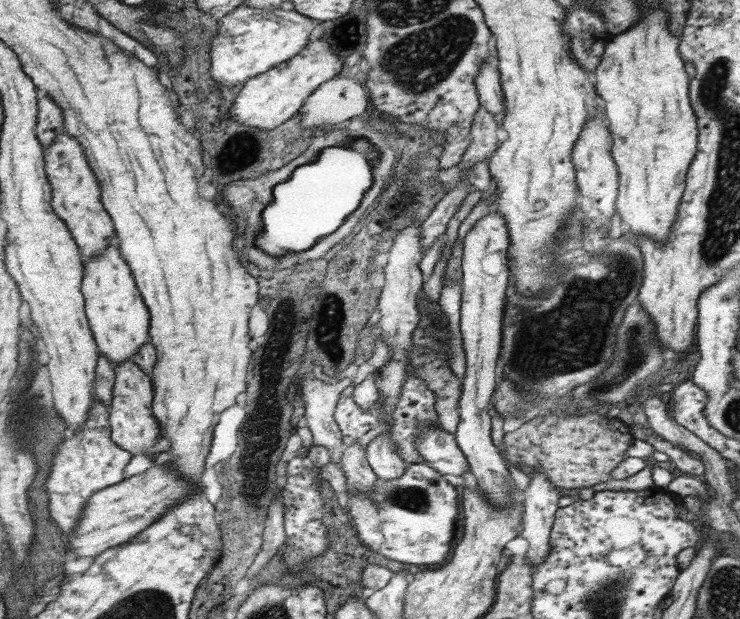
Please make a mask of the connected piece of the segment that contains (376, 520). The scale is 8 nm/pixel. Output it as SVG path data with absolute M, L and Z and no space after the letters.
M409 464L397 480L377 478L373 494L354 489L348 483L346 494L347 500L342 502L340 512L350 517L351 526L372 550L396 562L427 567L443 565L447 562L445 556L452 556L457 522L461 518L462 493L435 467Z

